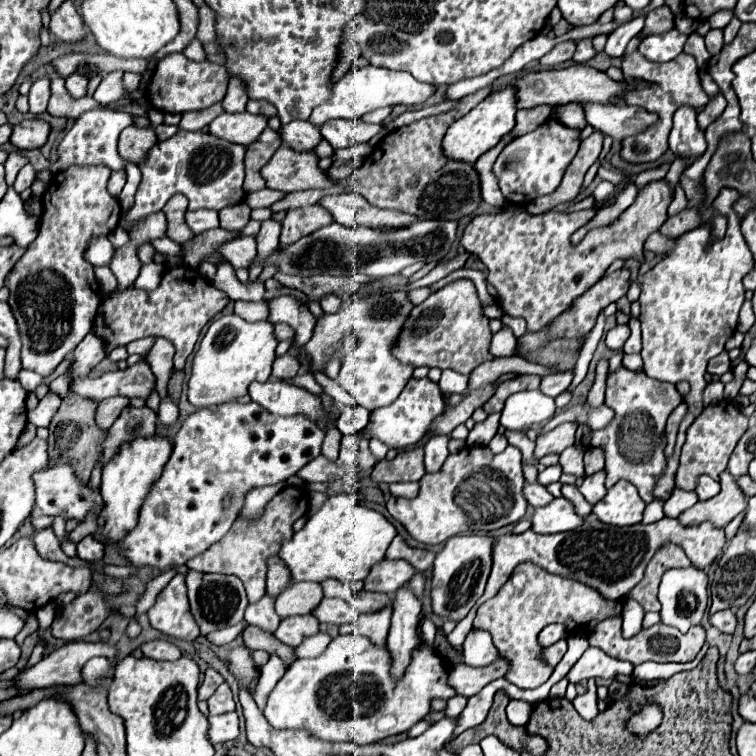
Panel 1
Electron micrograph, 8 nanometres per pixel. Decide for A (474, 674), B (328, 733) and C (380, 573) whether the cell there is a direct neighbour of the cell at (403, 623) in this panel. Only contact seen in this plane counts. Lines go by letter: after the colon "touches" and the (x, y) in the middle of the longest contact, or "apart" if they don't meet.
A: apart
B: touches (390, 661)
C: touches (399, 587)

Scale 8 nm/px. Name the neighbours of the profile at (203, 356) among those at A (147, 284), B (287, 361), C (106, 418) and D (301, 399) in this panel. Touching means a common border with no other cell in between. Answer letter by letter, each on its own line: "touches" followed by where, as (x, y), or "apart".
A: apart
B: touches (272, 367)
C: apart
D: touches (256, 381)

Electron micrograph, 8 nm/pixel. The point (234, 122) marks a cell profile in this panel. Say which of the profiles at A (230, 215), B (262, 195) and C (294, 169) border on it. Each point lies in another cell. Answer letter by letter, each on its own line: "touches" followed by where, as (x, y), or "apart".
A: apart
B: apart
C: apart

